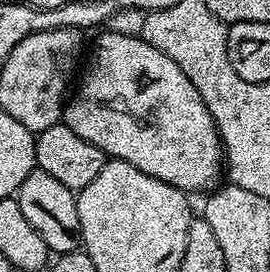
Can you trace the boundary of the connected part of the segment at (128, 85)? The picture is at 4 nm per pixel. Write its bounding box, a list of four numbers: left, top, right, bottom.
[64,31,224,195]

